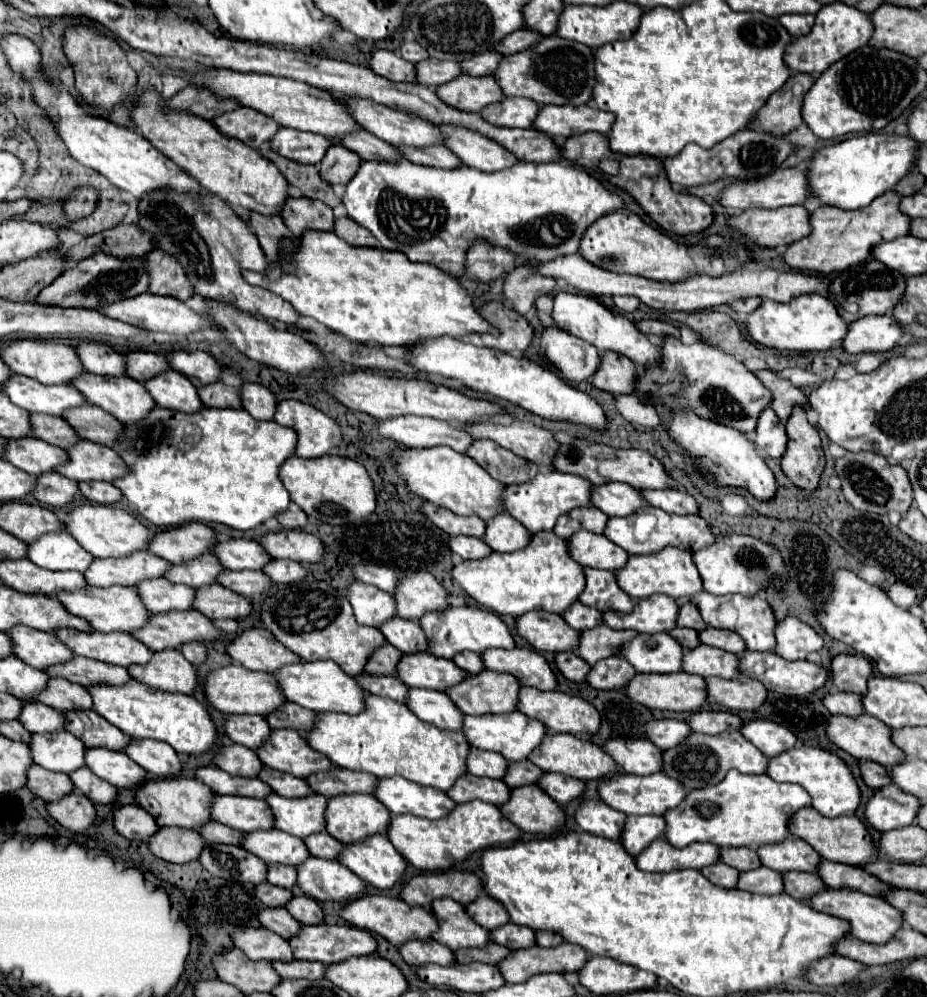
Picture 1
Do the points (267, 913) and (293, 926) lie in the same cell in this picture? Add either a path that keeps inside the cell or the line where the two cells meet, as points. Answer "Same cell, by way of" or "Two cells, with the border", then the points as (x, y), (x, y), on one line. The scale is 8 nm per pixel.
Same cell, by way of (280, 919)

